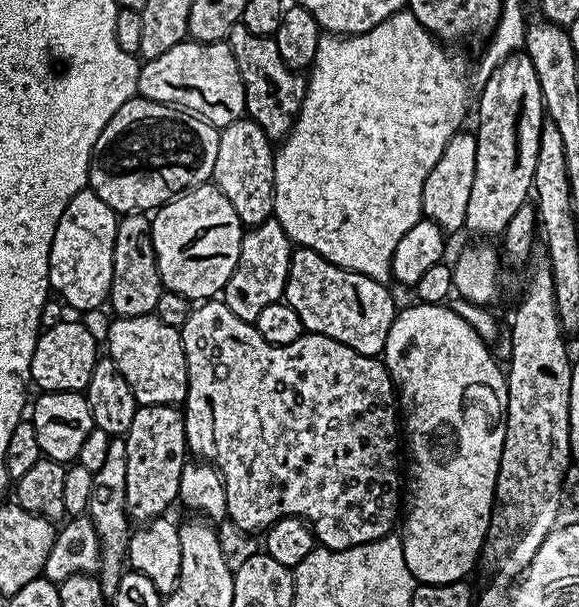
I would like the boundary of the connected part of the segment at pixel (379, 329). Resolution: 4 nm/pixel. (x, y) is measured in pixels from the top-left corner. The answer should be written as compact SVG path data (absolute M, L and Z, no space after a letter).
M295 247L290 254L285 303L300 314L306 332L324 334L365 356L381 357L386 351L388 330L396 315L391 289L364 274L344 270L316 250Z

